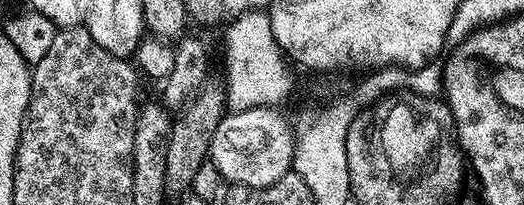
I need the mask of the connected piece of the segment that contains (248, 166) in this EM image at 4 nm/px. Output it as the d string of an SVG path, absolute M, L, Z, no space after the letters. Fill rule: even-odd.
M275 108L229 112L218 123L218 131L214 131L212 149L240 149L239 184L249 185L251 189L270 187L292 169L294 133L289 122L287 125L276 113L279 112Z

